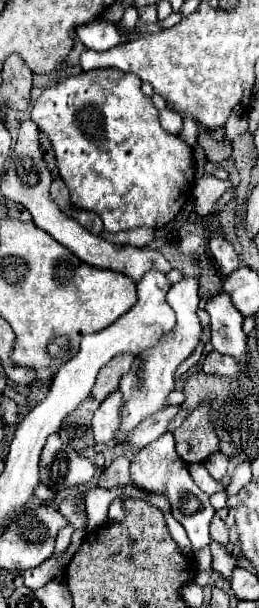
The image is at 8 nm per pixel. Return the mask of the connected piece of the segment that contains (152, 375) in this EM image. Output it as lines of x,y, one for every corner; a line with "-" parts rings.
186,276
186,278
182,278
180,282
176,282
170,288
166,300
168,300
170,308
176,314
176,326
166,336
162,336
160,342
154,348
142,352
140,358
136,358
132,370
122,376
120,392
124,396
124,412
122,412
122,426
118,428
118,434
114,436
116,442
120,442
122,438
126,438
126,434
134,426
138,426
138,422
142,418
148,418
150,414
162,410
168,394
174,388
174,372
176,372
176,368
202,342
202,326
200,326
200,320
198,320
198,302
200,302
198,286
200,286
198,284
198,276

